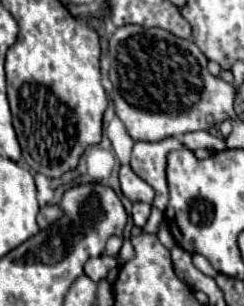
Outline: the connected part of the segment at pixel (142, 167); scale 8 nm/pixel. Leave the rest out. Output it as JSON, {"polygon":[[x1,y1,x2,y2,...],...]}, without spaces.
{"polygon":[[165,138,159,142,135,142,131,152,133,172,153,186,155,190,153,206,161,212,165,210,169,200,165,166,167,166,167,156,171,150,173,150,173,138]]}

